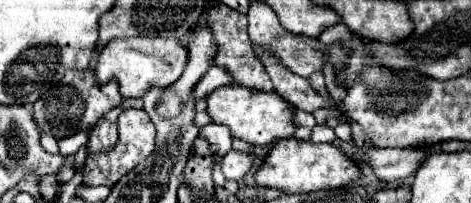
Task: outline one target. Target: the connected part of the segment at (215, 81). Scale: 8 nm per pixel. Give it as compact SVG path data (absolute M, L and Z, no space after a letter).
M212 66L212 68L204 74L204 78L196 84L196 88L194 88L194 98L200 100L202 96L208 96L208 92L214 92L216 88L226 86L226 84L232 84L232 82L234 82L234 80L232 80L232 74L230 74L230 72L226 72L226 70L220 68L220 66Z

